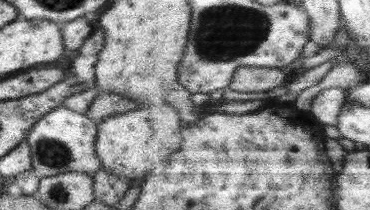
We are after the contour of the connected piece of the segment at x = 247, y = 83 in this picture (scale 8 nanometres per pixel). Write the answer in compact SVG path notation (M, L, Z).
M243 66L230 87L238 92L267 92L285 86L288 75L281 68Z

